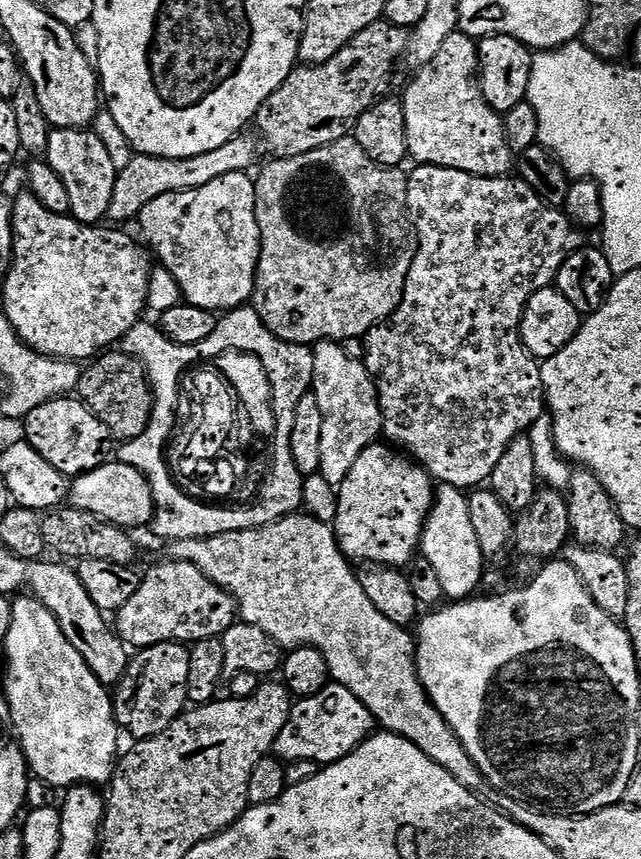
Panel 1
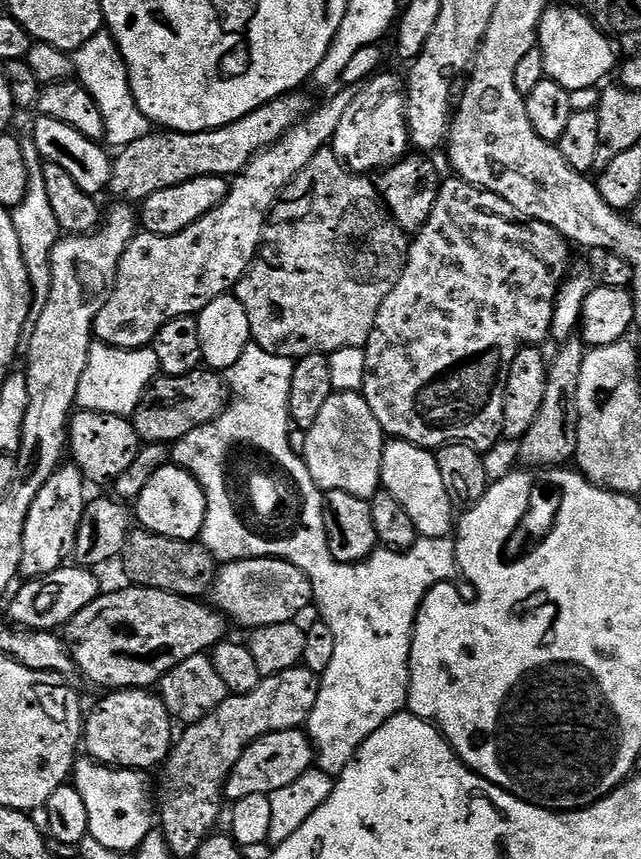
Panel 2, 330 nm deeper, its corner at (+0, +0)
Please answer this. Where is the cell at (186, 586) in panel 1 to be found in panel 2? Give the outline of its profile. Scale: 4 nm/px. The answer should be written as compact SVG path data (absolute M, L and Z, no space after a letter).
M255 556L249 560L229 560L219 565L210 585L217 612L228 617L233 625L241 624L244 630L291 624L299 612L304 612L313 603L312 584L298 566L288 560L270 556Z

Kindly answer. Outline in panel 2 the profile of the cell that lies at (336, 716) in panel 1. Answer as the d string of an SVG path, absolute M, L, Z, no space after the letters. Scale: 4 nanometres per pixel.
M291 728L281 732L271 732L259 736L245 748L235 766L228 771L228 779L222 785L222 792L229 801L246 798L249 794L266 794L271 796L274 790L290 786L294 778L309 771L314 764L314 753L307 731Z

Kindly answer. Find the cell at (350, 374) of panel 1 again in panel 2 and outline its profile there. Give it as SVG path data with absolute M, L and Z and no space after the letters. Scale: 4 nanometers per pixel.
M333 391L332 396L326 398L314 426L306 431L304 464L321 490L346 490L346 494L355 496L359 492L369 492L373 496L381 491L380 467L386 434L360 392Z

